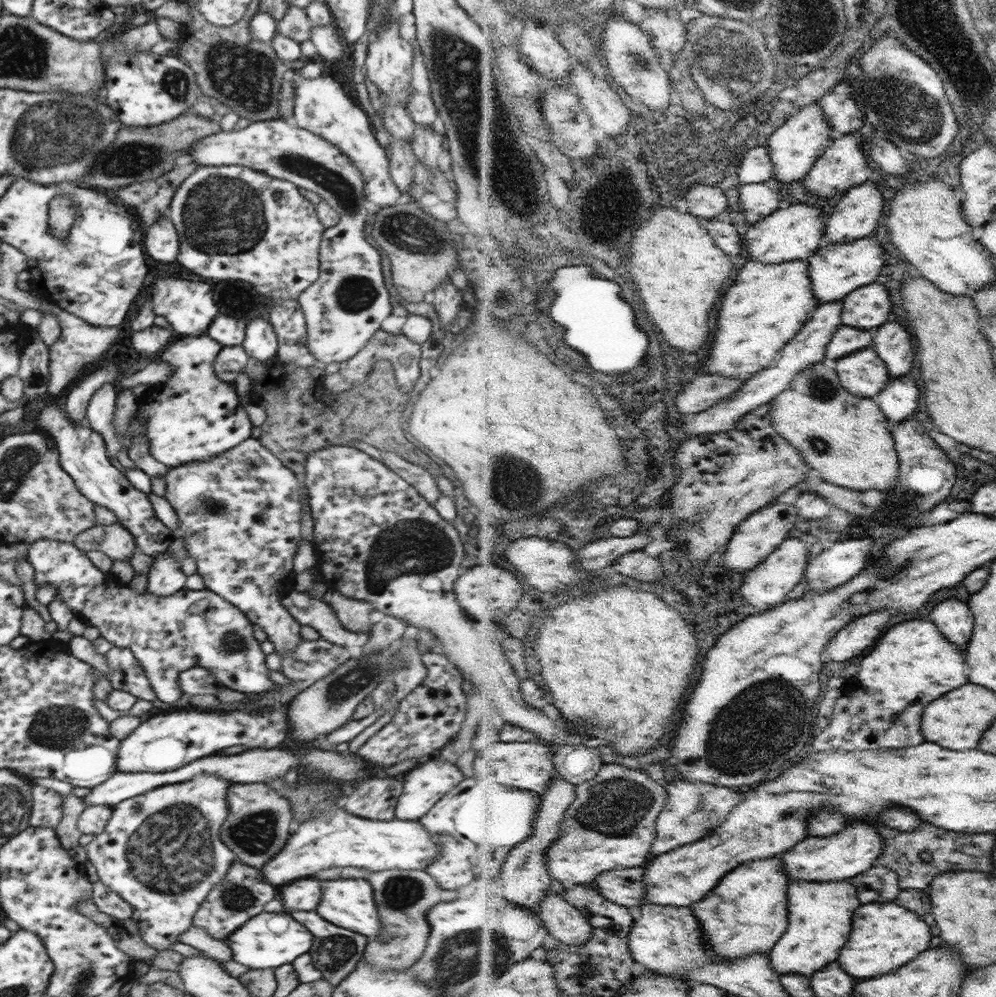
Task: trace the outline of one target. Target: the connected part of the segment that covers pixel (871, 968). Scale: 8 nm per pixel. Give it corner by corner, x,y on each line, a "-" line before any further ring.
897,901
880,902
862,906
856,912
856,928
852,932
852,940
848,948
844,948
844,956
840,956
840,964
852,972
856,978
876,978
890,972
900,970
902,966
916,960
930,944
930,928
910,908

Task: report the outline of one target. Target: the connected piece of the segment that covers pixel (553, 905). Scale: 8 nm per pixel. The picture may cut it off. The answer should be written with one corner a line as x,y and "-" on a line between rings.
548,892
542,902
542,912
546,926
550,928
553,941
570,945
584,945
594,937
594,925
588,917
566,898
556,892

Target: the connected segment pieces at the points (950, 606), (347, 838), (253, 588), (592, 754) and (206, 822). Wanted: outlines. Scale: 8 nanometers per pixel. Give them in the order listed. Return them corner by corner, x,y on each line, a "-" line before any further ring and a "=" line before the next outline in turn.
946,600
942,604
938,604
932,614
930,620
940,628
940,632
944,632
944,638
952,644
956,644
956,648
964,650
970,634
972,634
972,612
970,608
960,602
960,600
=
336,807
324,810
324,814
310,818
300,824
298,830
290,834
284,848
275,854
270,861
260,869
260,878
272,886
286,886
294,880
314,876
314,872
326,868
356,867
377,871
416,869
425,871
434,858
438,858
440,846
432,841
430,831
420,821
392,819
387,821
370,820
346,812
344,808
=
250,437
244,442
240,442
234,448
230,448
209,460
202,460
201,462
191,462
190,464
180,465
179,467
172,467
164,476
166,482
165,497
170,503
170,506
175,510
178,518
178,532
177,535
185,535
185,548
187,554
196,559
197,570
196,573
202,576
206,588
227,600
230,604
237,606
248,617
248,620
253,625
260,626
267,634
267,640
276,646
275,652
282,656
293,652
296,646
303,644
303,638
300,635
301,624
288,612
288,609
282,604
282,599
288,592
291,592
291,578
293,574
294,556
298,554
298,546
302,542
302,512
304,512
304,500
302,500
302,490
304,490
303,481
299,479
293,471
288,469
280,460
271,454
266,447
260,444
259,439
=
586,744
562,746
556,754
556,764
559,774
576,786
596,778
605,766
602,752
=
206,773
187,782
166,784
123,800
113,805
106,828
85,846
87,860
96,867
102,884
134,908
130,919
143,935
144,942
158,952
172,950
170,942
176,944
182,932
192,928
192,916
204,898
224,880
228,868
237,862
236,853
220,839
220,826
224,824
228,812
226,794
230,784
228,780

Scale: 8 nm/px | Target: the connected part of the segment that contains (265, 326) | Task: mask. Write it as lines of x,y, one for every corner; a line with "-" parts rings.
254,318
246,325
245,339
241,345
252,358
267,362
277,354
279,344
277,334
268,320

